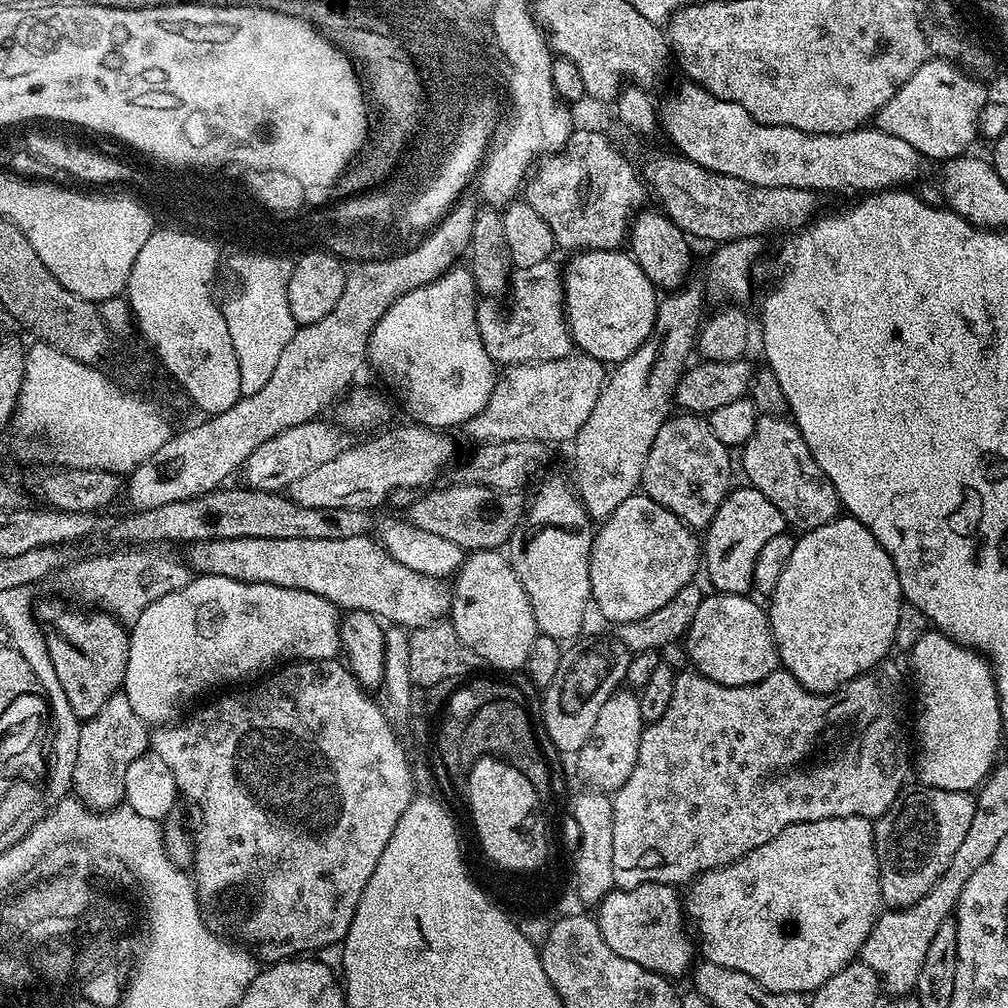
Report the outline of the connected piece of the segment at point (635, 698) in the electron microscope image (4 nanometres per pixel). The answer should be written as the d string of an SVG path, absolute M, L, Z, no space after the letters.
M618 690L606 698L590 730L590 738L586 738L574 756L580 767L580 776L588 783L585 785L589 789L614 794L624 785L626 778L630 778L630 770L634 770L634 762L638 760L638 746L642 742L645 727L640 698L635 691Z

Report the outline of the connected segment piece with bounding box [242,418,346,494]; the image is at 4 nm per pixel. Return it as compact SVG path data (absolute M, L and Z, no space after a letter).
M317 418L308 420L305 424L290 426L290 430L282 430L274 438L270 438L270 442L262 442L262 446L255 448L243 466L243 483L260 492L280 494L291 489L298 478L310 474L310 470L322 466L322 462L330 462L330 458L343 452L346 447L345 433L335 423L323 424L322 421L323 419Z

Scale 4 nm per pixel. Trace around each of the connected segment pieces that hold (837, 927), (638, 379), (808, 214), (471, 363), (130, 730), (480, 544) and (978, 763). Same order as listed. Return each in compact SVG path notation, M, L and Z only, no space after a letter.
M843 816L842 818L822 818L818 822L798 822L794 826L786 826L782 834L770 838L766 846L758 846L758 850L750 850L750 854L746 854L741 860L703 872L687 885L686 891L688 891L688 896L686 892L686 916L694 929L698 952L703 959L714 962L718 966L726 966L730 970L738 970L742 974L750 974L754 982L758 982L771 992L811 994L830 978L834 978L838 970L842 970L859 957L870 930L876 925L876 917L882 911L880 867L876 857L876 829L873 821L866 816Z
M685 283L669 291L665 295L668 297L665 300L663 297L657 303L654 326L646 342L642 342L642 346L638 346L638 350L634 350L630 358L621 360L607 373L604 389L598 394L598 402L594 402L594 410L590 410L590 418L586 418L582 430L578 430L575 440L571 441L572 468L576 471L574 487L593 521L602 522L610 514L614 514L614 510L618 510L618 506L626 502L626 498L637 495L641 487L640 479L646 454L650 454L650 446L654 446L654 437L658 435L658 430L662 430L673 411L676 387L686 371L688 355L697 347L698 333L702 327L700 314L704 310L705 289L700 289L692 283Z
M656 152L650 155L640 165L640 172L644 182L652 188L660 200L659 207L664 215L671 218L679 229L690 238L700 238L714 242L713 244L728 243L740 240L742 237L761 237L762 234L778 228L790 232L805 227L816 214L819 193L800 187L766 187L754 186L740 178L718 174L716 171L706 170L698 166L693 160L686 159L674 152Z
M453 266L426 286L418 286L418 290L410 290L410 294L402 294L378 318L378 326L368 339L367 363L384 379L384 384L400 399L400 404L409 412L415 423L426 428L437 430L453 430L467 425L474 414L478 414L490 402L490 394L496 385L498 365L486 354L486 346L482 346L480 331L476 325L478 293L472 277L471 267Z
M123 691L115 692L106 702L106 706L102 706L102 710L98 710L98 714L94 714L94 718L83 721L80 726L78 762L74 762L72 783L75 795L84 803L85 808L93 812L108 812L111 808L121 807L124 800L123 783L126 770L129 769L130 762L134 762L136 758L147 753L149 748L149 725L144 724L142 718L138 718L138 714L134 714L133 708L130 707L130 698L126 698Z
M455 483L449 488L433 487L428 490L433 492L417 495L415 502L406 508L408 523L438 534L438 538L446 538L469 553L503 549L526 511L525 497L523 500L519 491L500 492L481 484Z
M929 630L914 642L906 660L912 667L910 680L916 683L914 700L914 732L920 735L920 753L915 753L914 764L920 767L919 783L927 788L941 788L955 792L972 792L988 779L997 763L996 751L1000 748L1000 731L1005 731L1000 713L1000 699L996 689L996 674L987 656L974 648L955 644L942 632Z

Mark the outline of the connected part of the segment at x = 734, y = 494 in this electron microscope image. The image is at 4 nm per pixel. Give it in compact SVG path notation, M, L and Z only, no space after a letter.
M733 487L729 491L702 536L702 568L708 571L711 587L718 592L747 593L753 587L752 575L762 546L786 531L782 510L778 510L778 506L774 506L774 502L758 489L743 487Z

